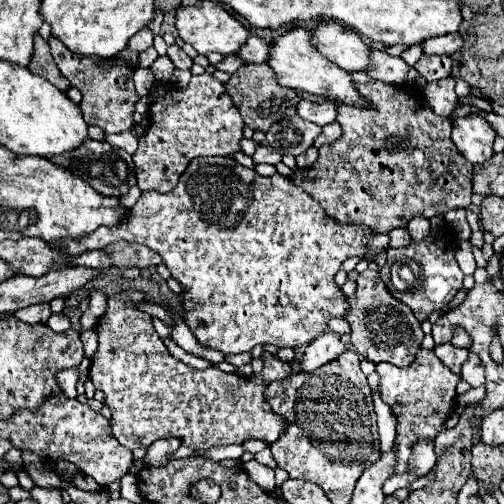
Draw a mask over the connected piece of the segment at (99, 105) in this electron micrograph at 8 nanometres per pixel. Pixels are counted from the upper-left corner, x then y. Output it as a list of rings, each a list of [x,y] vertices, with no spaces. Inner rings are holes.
[[[58,38],[48,40],[52,56],[60,68],[60,72],[68,78],[68,82],[82,92],[82,102],[78,104],[82,110],[84,120],[90,126],[98,126],[104,134],[118,134],[126,132],[134,124],[134,106],[140,100],[134,82],[132,82],[132,66],[108,66],[108,70],[100,70],[100,62],[108,62],[108,58],[84,58],[82,54],[72,54]]]

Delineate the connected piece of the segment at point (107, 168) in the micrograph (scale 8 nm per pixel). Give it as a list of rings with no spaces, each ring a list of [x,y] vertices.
[[[88,138],[88,142],[80,146],[80,150],[72,150],[72,154],[58,154],[56,158],[48,158],[48,160],[84,178],[84,182],[88,182],[98,194],[104,194],[104,196],[122,196],[128,192],[130,186],[136,184],[136,170],[134,170],[132,156],[120,148],[110,146],[106,140]]]

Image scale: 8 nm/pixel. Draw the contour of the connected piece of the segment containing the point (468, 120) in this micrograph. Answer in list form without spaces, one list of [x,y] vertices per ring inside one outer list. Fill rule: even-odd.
[[[468,114],[452,120],[452,140],[462,156],[470,162],[486,162],[492,156],[496,130],[482,114]]]

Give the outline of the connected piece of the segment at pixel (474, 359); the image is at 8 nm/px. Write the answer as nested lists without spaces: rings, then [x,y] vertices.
[[[474,352],[469,353],[468,360],[462,366],[462,380],[466,380],[470,386],[484,384],[484,366]]]

